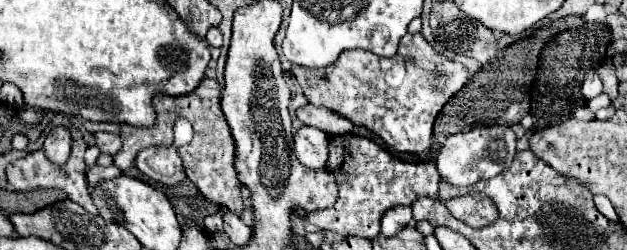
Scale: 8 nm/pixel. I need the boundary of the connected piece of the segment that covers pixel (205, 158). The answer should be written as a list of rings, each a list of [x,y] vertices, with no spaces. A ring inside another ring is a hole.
[[[202,78],[202,84],[198,84],[196,92],[190,92],[186,96],[166,96],[156,94],[152,104],[156,110],[156,122],[150,128],[134,128],[132,124],[118,124],[120,138],[122,138],[122,150],[114,156],[114,164],[126,172],[130,164],[134,164],[134,158],[140,150],[148,146],[170,146],[174,142],[174,122],[176,118],[186,118],[194,128],[194,138],[190,144],[180,146],[180,158],[184,162],[184,172],[188,180],[198,188],[198,192],[218,204],[226,206],[236,216],[242,216],[244,212],[244,200],[242,200],[242,182],[238,180],[234,172],[234,140],[230,134],[230,126],[226,124],[226,118],[220,108],[220,86],[216,78]]]

